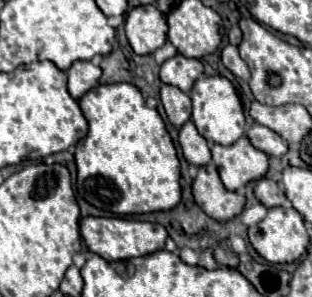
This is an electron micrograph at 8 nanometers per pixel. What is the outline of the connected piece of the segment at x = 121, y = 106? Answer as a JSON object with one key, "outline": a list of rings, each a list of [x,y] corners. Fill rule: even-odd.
{"outline":[[[132,83],[99,84],[78,103],[90,127],[74,151],[78,195],[116,215],[176,207],[180,203],[180,161],[160,113],[144,103],[142,93]]]}

